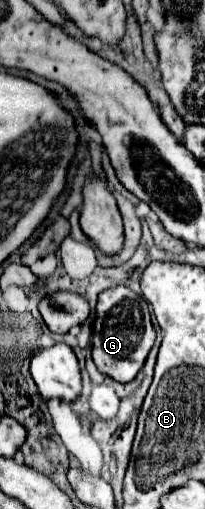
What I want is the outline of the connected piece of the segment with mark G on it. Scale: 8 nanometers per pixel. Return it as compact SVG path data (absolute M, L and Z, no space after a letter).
M122 285L100 293L96 305L96 319L92 325L92 359L100 373L108 375L118 383L130 383L142 369L154 345L154 339L156 331L150 323L148 303L142 295Z

